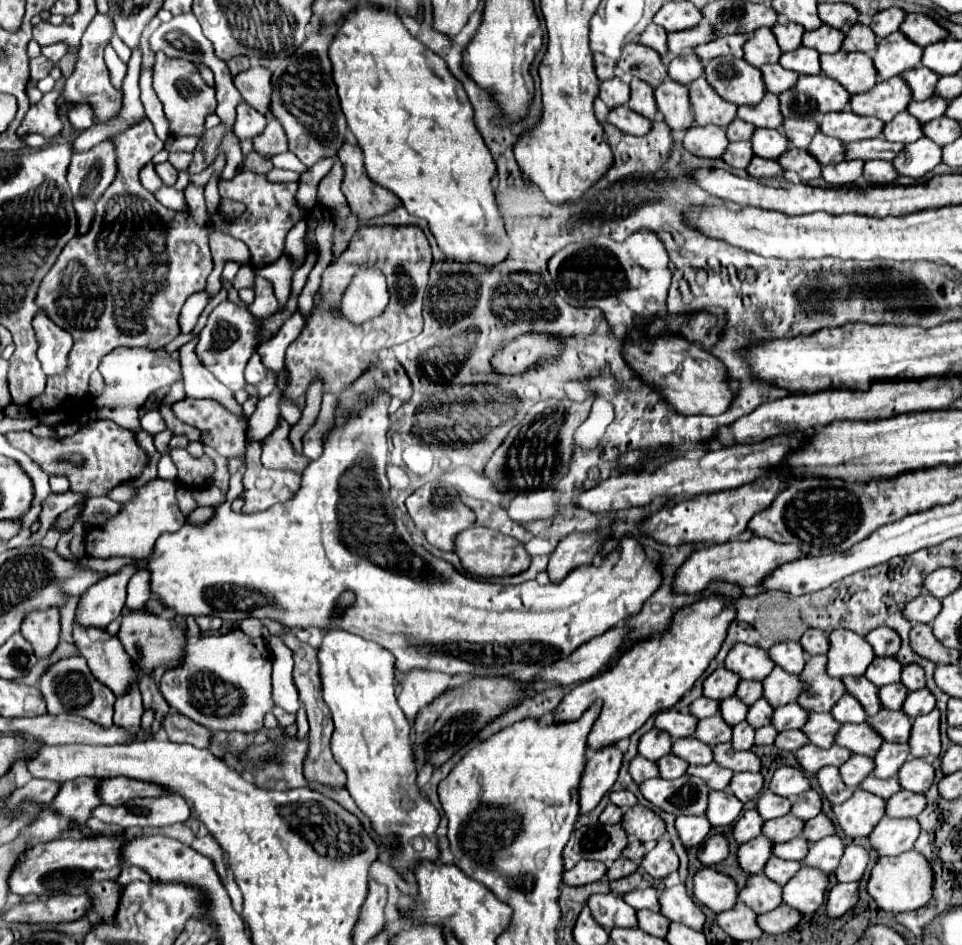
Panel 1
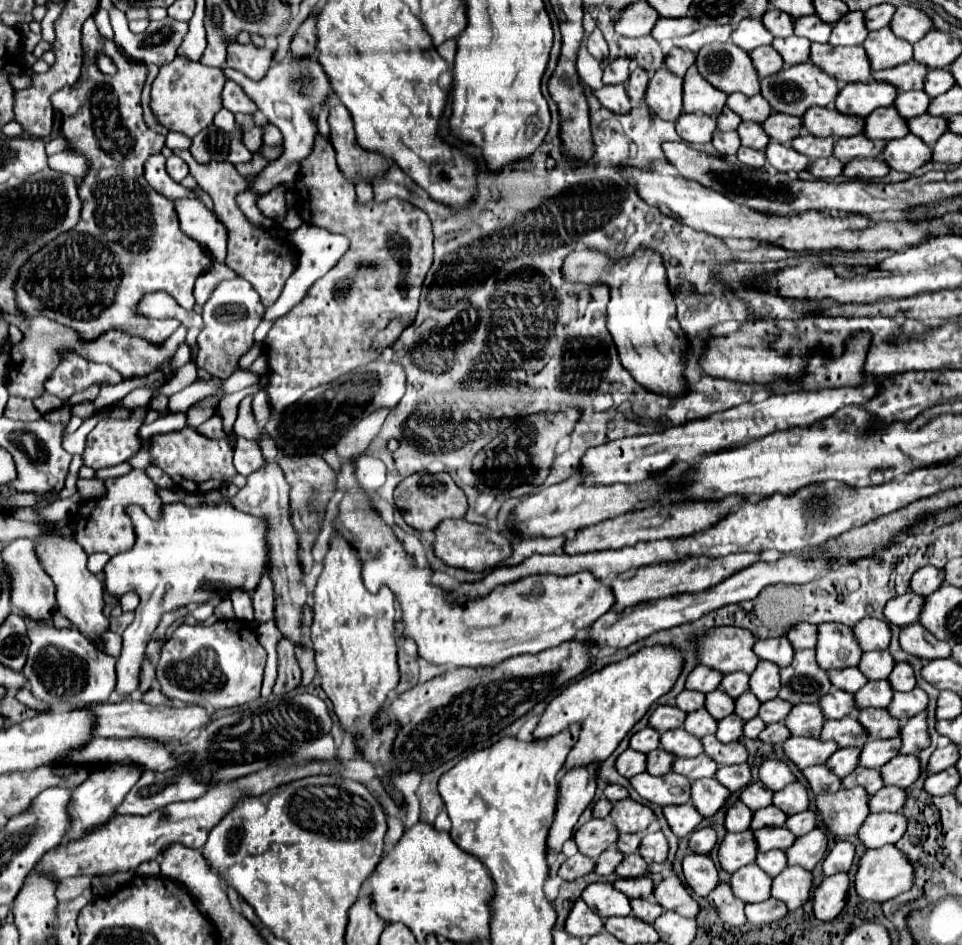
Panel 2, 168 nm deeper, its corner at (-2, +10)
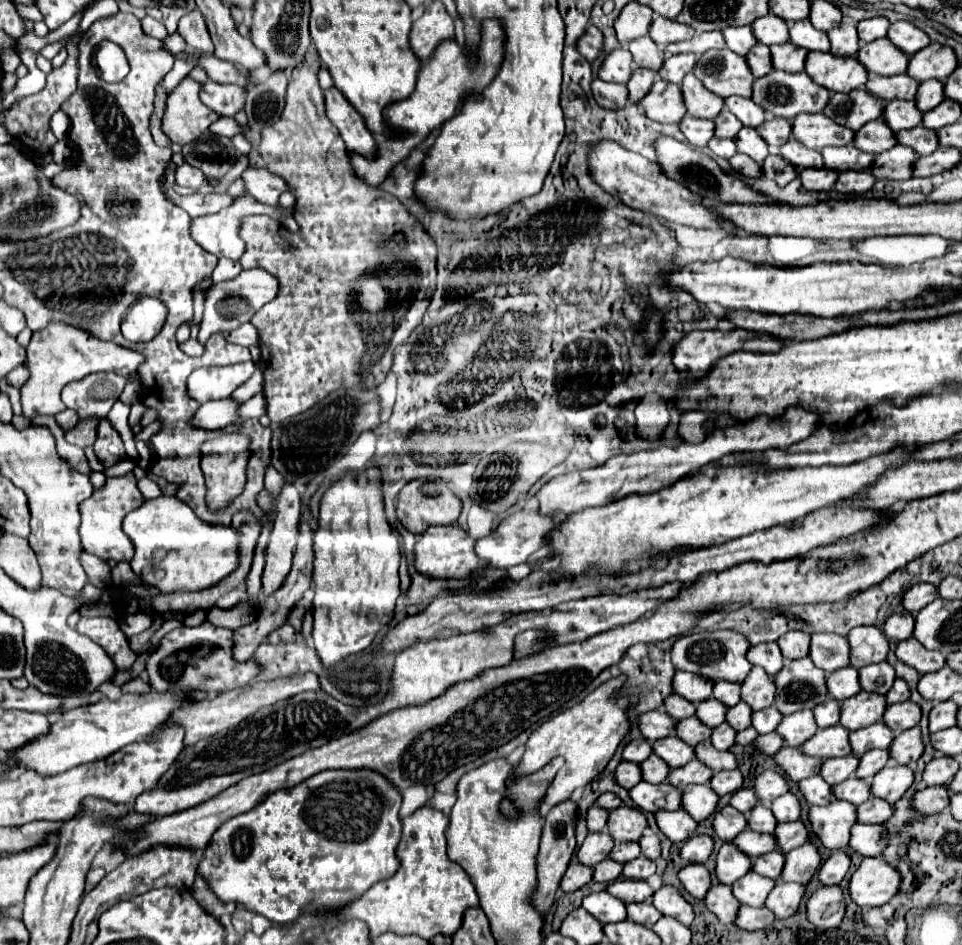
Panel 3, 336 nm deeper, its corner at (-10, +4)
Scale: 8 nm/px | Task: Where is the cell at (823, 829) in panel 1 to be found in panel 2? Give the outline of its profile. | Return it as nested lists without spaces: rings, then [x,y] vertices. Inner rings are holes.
[[[811,810],[793,814],[793,816],[787,818],[785,828],[791,830],[795,836],[805,836],[805,834],[809,834],[815,828],[815,814]]]

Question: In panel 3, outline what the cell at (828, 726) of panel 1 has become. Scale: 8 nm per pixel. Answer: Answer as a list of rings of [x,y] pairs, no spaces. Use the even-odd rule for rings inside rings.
[[[803,709],[795,712],[795,714],[785,716],[781,720],[777,732],[785,738],[785,742],[789,746],[801,746],[801,744],[805,744],[817,732],[813,710]]]

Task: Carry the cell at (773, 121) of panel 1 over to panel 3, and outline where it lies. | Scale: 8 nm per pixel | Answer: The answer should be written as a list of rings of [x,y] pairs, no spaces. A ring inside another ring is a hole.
[[[729,96],[725,98],[725,106],[743,122],[743,126],[749,128],[757,128],[759,124],[765,122],[765,110],[761,106],[757,106],[753,100],[749,98],[741,98],[741,96]]]

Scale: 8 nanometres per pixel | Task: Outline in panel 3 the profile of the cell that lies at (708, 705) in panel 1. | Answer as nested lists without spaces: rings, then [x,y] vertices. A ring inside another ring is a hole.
[[[677,694],[669,696],[669,700],[665,700],[665,710],[667,710],[667,714],[673,716],[675,720],[691,718],[691,716],[695,716],[695,712],[697,712],[697,708],[695,708],[693,702],[689,702],[689,700],[685,700],[685,698],[677,696]]]

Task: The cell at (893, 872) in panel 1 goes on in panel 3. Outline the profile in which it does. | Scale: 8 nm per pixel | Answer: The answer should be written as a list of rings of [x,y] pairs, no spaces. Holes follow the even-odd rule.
[[[881,856],[865,858],[851,876],[849,894],[861,908],[887,904],[901,886],[901,874]]]

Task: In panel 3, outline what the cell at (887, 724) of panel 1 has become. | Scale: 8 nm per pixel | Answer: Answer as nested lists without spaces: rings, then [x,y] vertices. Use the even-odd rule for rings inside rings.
[[[885,722],[871,724],[867,728],[851,732],[849,736],[855,756],[863,756],[867,750],[873,750],[873,748],[889,748],[893,740],[895,740],[895,734],[885,726]]]

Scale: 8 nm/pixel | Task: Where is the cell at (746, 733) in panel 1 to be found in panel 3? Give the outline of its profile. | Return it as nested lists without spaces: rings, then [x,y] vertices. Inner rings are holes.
[[[725,722],[725,724],[721,724],[721,726],[717,726],[717,728],[713,730],[711,742],[713,742],[713,746],[715,746],[717,750],[729,750],[729,748],[735,744],[735,736],[737,736],[737,732]]]

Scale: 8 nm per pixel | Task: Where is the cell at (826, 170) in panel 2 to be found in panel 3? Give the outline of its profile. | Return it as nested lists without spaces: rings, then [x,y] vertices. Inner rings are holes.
[[[803,168],[799,172],[799,180],[803,184],[805,190],[833,190],[835,182],[837,182],[839,172],[837,170],[829,170],[829,168]]]

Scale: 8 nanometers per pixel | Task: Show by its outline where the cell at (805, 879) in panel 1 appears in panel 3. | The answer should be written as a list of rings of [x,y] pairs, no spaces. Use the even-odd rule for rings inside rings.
[[[777,880],[775,888],[769,892],[765,906],[775,912],[777,918],[789,918],[799,910],[801,898],[805,894],[805,886],[801,884],[791,884],[791,882],[781,882]]]

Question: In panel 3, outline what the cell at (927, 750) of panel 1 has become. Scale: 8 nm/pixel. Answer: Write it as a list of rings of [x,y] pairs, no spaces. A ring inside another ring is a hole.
[[[921,726],[911,728],[909,732],[901,732],[891,744],[891,758],[897,764],[905,764],[915,768],[913,764],[923,756],[923,740],[921,740]]]

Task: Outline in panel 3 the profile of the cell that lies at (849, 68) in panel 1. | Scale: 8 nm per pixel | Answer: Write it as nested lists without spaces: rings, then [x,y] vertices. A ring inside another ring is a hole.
[[[809,52],[805,72],[821,86],[833,92],[851,92],[865,88],[867,68],[855,56],[835,56],[831,52]]]

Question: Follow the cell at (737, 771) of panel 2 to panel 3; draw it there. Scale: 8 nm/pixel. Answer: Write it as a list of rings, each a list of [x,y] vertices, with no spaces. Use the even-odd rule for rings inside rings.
[[[741,770],[717,772],[717,774],[713,774],[713,780],[711,780],[711,788],[713,788],[719,796],[733,794],[733,792],[737,792],[741,786],[743,786],[743,774],[741,774]]]

